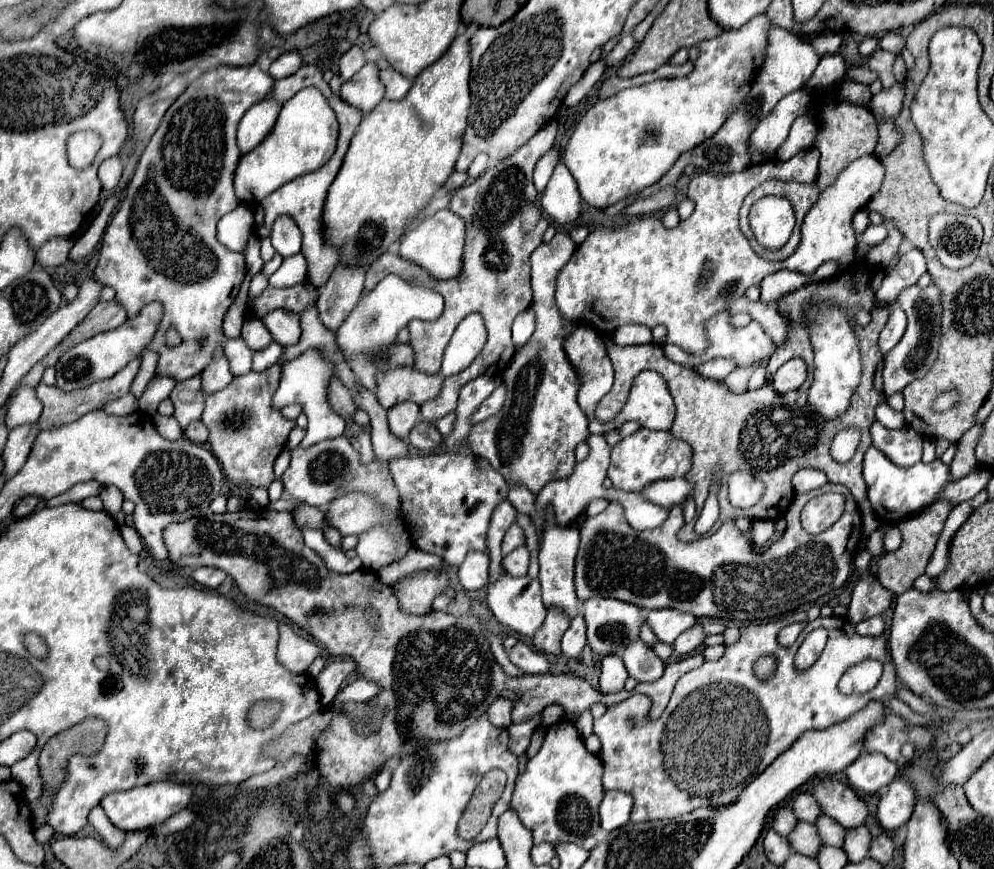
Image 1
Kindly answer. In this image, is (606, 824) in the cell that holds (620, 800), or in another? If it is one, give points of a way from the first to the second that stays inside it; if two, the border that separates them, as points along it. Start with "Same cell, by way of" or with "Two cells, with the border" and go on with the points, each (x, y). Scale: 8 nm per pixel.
Same cell, by way of (618, 814)

